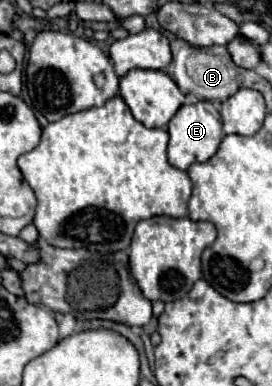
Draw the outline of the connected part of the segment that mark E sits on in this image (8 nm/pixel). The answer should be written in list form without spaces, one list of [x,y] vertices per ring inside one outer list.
[[[207,100],[191,106],[181,106],[177,114],[169,120],[167,132],[169,132],[169,162],[179,170],[187,170],[195,162],[207,162],[217,152],[223,140],[221,116],[217,108]]]

